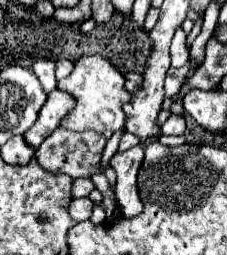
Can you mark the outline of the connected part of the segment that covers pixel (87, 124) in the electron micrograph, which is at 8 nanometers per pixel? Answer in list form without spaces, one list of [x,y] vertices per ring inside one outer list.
[[[90,55],[90,57],[82,57],[76,65],[74,71],[68,79],[58,81],[58,89],[68,91],[74,99],[76,99],[76,107],[74,111],[62,121],[62,127],[70,129],[70,131],[96,131],[96,133],[104,133],[106,129],[120,131],[124,127],[126,115],[122,111],[122,105],[130,101],[130,93],[124,89],[124,75],[112,67],[104,57],[100,55]]]

